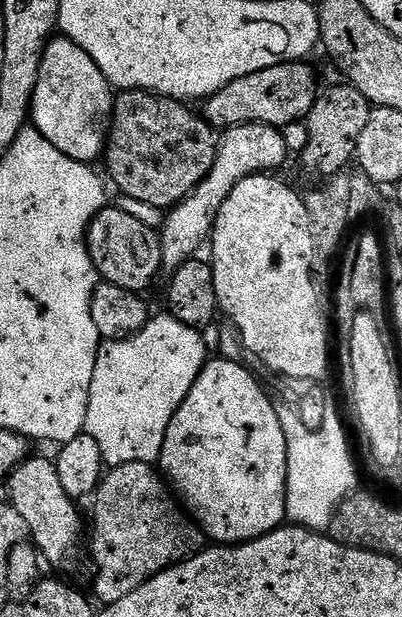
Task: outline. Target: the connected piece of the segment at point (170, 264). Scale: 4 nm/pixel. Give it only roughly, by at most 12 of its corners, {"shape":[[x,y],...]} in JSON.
{"shape":[[232,126],[211,172],[164,215],[161,264],[210,241],[235,184],[290,161],[281,130]]}

